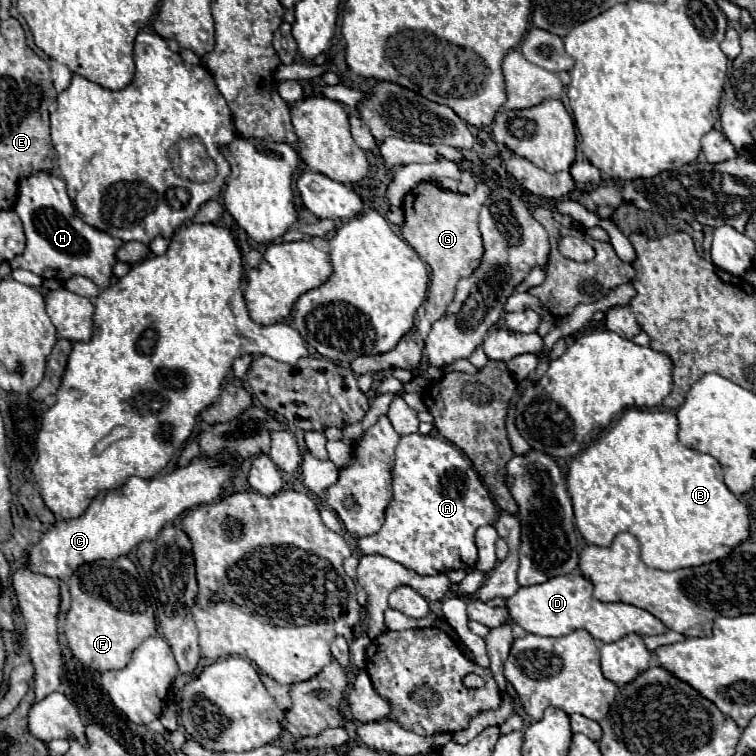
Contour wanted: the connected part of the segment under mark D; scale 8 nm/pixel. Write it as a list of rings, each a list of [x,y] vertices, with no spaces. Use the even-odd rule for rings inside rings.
[[[579,570],[565,576],[555,576],[545,584],[521,586],[511,598],[505,600],[505,604],[511,620],[519,624],[523,630],[537,636],[565,636],[579,628],[585,628],[593,638],[601,642],[615,642],[631,632],[637,632],[641,636],[655,636],[667,630],[663,622],[647,610],[623,602],[609,604],[595,600],[591,580],[585,578]]]

